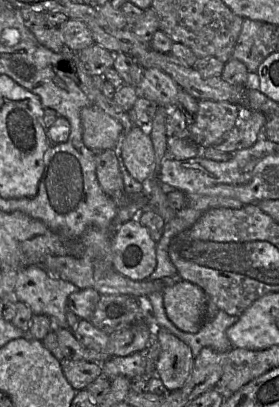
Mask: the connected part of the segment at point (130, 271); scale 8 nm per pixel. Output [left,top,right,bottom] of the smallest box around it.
[111,216,156,281]

